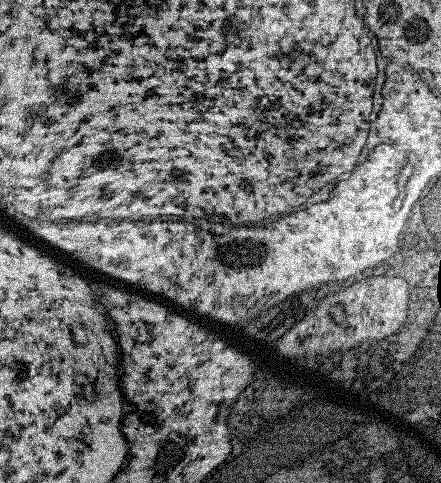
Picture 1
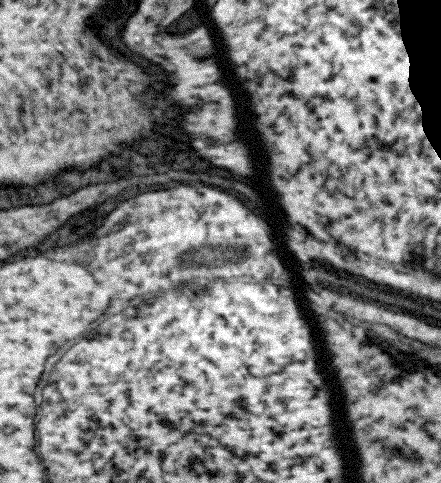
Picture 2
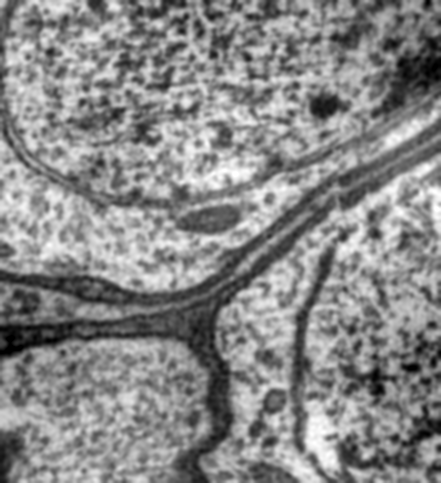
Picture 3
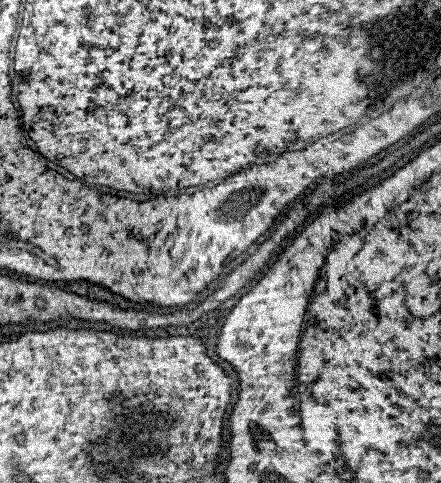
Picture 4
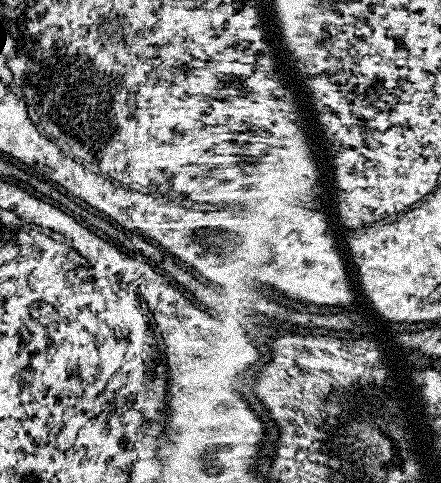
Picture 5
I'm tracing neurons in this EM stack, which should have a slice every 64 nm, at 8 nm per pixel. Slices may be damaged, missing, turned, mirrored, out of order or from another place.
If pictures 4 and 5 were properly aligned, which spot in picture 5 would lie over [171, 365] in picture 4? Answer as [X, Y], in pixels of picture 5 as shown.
[335, 370]

